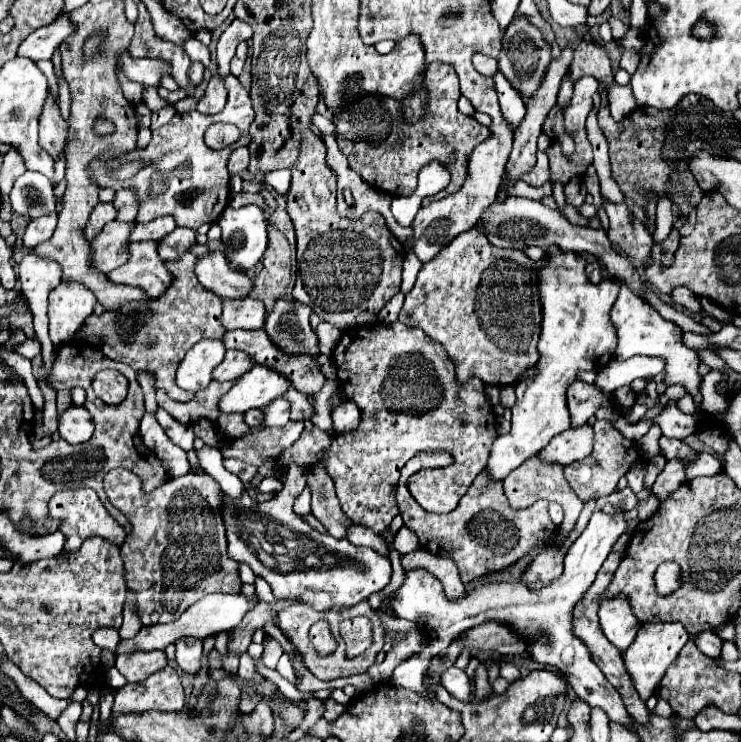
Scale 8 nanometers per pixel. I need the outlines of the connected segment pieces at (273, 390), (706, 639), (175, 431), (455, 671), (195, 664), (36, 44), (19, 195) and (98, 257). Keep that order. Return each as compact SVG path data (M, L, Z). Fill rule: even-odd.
M255 364L255 368L241 376L235 386L221 398L219 408L223 412L247 412L251 408L265 408L273 400L285 396L289 388L291 382L281 372Z
M701 632L699 636L695 636L695 643L699 650L706 656L709 656L709 658L721 656L723 640L717 634L713 634L713 632Z
M157 408L155 412L159 424L163 426L163 430L167 432L167 436L177 444L181 446L183 450L193 450L193 440L195 440L195 434L193 434L193 428L191 426L185 426L181 422L177 422L175 418L171 418L169 414L165 414L163 408Z
M451 666L449 670L445 670L441 674L441 684L447 688L447 692L457 698L457 700L463 700L467 702L469 700L469 694L471 694L471 680L469 676L457 668L457 666Z
M183 638L177 640L177 652L175 652L175 660L179 664L179 668L187 674L197 676L197 672L201 670L201 650L203 650L203 642L195 640L195 638Z
M61 14L55 18L51 24L37 28L31 32L23 44L19 46L19 56L33 58L35 62L39 60L51 60L53 52L61 46L61 42L75 32L75 24L71 22L69 14Z
M25 172L11 188L11 206L15 214L29 220L57 212L51 182L39 172Z
M109 222L97 238L93 238L93 262L101 270L111 272L129 262L129 234L137 222Z

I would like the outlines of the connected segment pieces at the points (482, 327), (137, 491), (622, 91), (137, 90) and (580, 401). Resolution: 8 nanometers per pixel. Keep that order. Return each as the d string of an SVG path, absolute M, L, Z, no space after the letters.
M473 226L471 230L459 234L449 246L445 246L445 250L441 250L441 254L437 254L437 258L433 258L433 262L427 262L423 264L423 268L419 270L417 274L417 282L413 286L413 290L409 294L405 294L405 304L399 312L399 322L405 324L405 326L415 326L415 328L421 328L431 340L439 342L445 352L449 354L451 362L455 364L455 370L457 374L457 382L462 383L471 378L471 376L478 376L485 385L491 386L511 386L511 384L517 384L521 380L521 376L535 368L537 366L537 340L539 340L539 326L541 326L541 304L539 304L539 298L537 298L537 278L535 278L535 262L533 266L529 266L531 260L521 252L521 250L503 250L503 248L497 248L493 246L489 240L487 240L487 234L485 230Z
M115 468L105 474L105 494L109 502L119 508L131 522L133 532L121 544L121 558L125 562L127 586L137 592L137 612L143 626L173 622L183 610L209 592L239 592L239 564L227 552L227 536L223 522L223 498L225 492L209 474L185 474L169 478L165 484L149 494L143 494L141 480L125 470Z
M613 84L611 94L609 94L609 109L614 120L619 121L625 118L627 114L631 114L633 110L638 108L630 84L619 86Z
M117 70L117 78L119 78L119 84L121 84L121 88L123 88L125 98L137 106L137 104L141 102L141 95L144 87L138 82L129 80L129 78L127 78L127 76L125 76L121 70Z
M579 380L573 382L573 386L569 386L567 402L573 418L573 428L577 428L585 424L599 408L611 404L611 392L603 392L595 384L587 384Z

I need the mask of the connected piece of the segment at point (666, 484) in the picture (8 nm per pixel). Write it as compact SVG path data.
M669 460L665 464L663 472L657 476L657 480L653 484L653 492L655 492L657 500L659 500L659 504L663 504L685 480L687 478L685 478L683 466L679 462L675 462L675 460Z

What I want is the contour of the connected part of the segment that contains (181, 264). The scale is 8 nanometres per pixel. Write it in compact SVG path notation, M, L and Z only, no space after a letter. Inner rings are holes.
M191 252L181 256L181 260L177 262L167 262L169 272L173 274L173 286L169 286L169 290L161 298L153 300L149 306L125 306L125 310L121 310L123 318L125 314L135 312L133 316L139 320L137 324L139 330L137 328L123 330L121 328L123 320L119 320L119 314L113 312L103 312L101 316L87 318L87 322L81 326L83 338L87 336L105 338L103 352L107 358L125 362L129 366L143 366L147 370L153 370L157 374L155 386L165 388L169 398L177 402L189 402L193 398L191 392L185 392L175 384L175 370L185 352L203 338L221 340L225 334L225 328L221 326L221 298L199 284L195 276L197 262L198 257Z

